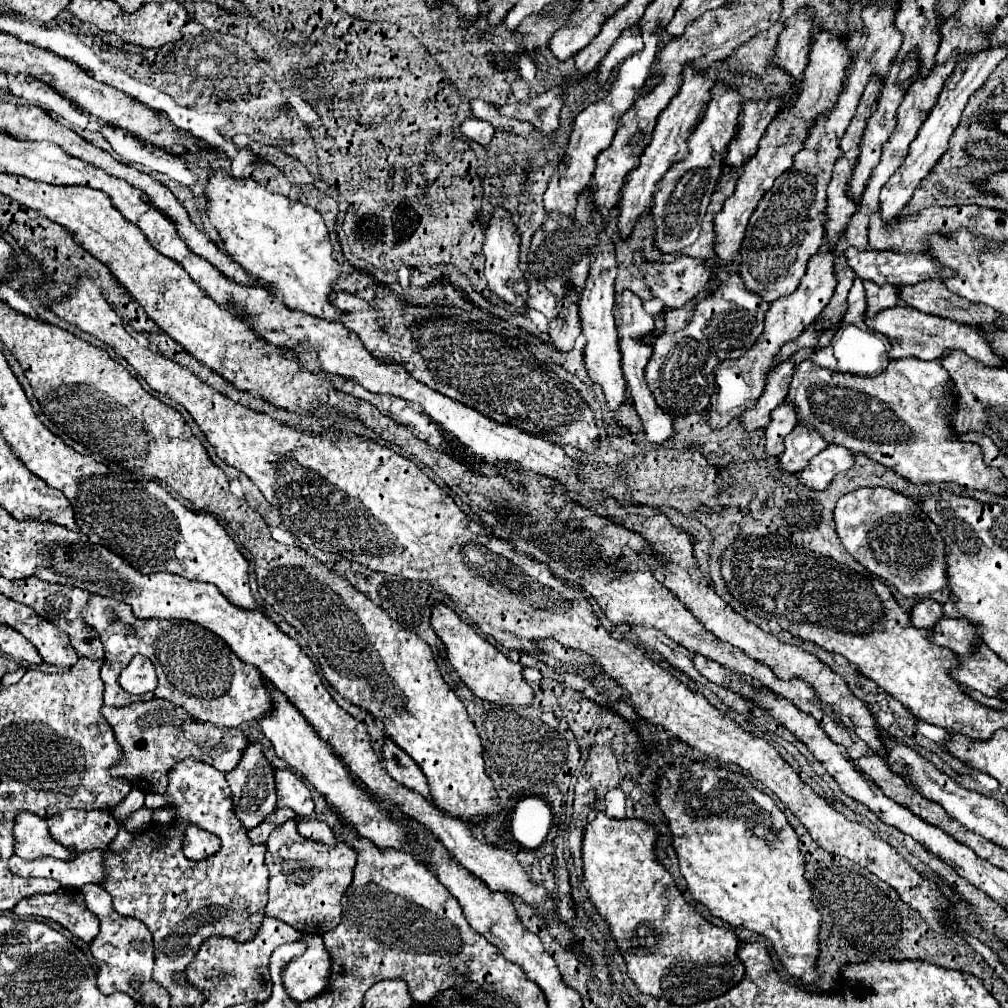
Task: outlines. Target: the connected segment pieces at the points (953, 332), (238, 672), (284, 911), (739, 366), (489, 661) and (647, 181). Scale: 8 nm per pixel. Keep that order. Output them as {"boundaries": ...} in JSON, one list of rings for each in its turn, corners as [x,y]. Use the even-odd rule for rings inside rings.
{"boundaries":[[[[898,306],[898,308],[886,308],[878,312],[878,316],[868,318],[866,324],[884,334],[890,340],[890,358],[902,358],[902,356],[916,356],[920,360],[938,360],[944,356],[944,350],[962,350],[970,358],[980,360],[986,366],[1002,366],[1002,360],[992,352],[990,344],[984,338],[984,332],[966,324],[956,324],[946,318],[938,318],[932,314],[918,312],[910,306]]],[[[90,593],[88,604],[82,610],[82,618],[99,633],[104,644],[102,678],[106,684],[104,704],[108,706],[128,706],[140,700],[166,698],[186,708],[198,722],[210,722],[214,726],[240,726],[250,720],[260,720],[274,710],[258,668],[242,662],[222,638],[202,628],[200,624],[188,620],[140,620],[132,614],[128,604],[96,593]],[[106,608],[114,608],[120,620],[110,623],[105,616]],[[128,626],[132,626],[130,632]],[[140,652],[152,660],[158,672],[158,688],[154,692],[134,696],[118,686],[118,674],[122,668],[126,668],[132,656]]],[[[288,820],[286,824],[278,826],[270,834],[266,846],[266,866],[270,870],[270,900],[266,904],[266,916],[274,916],[304,934],[322,936],[324,932],[334,930],[340,924],[342,914],[340,898],[350,886],[354,874],[354,848],[344,842],[328,846],[322,842],[302,838],[296,830],[294,820]]],[[[824,244],[820,248],[820,252],[810,260],[808,270],[798,286],[796,292],[792,292],[790,296],[782,296],[780,300],[776,300],[764,320],[764,332],[760,334],[760,338],[756,340],[756,344],[738,360],[724,360],[718,370],[716,370],[716,400],[710,402],[708,408],[708,422],[714,430],[724,428],[730,420],[742,416],[742,412],[754,408],[754,404],[758,402],[758,396],[764,390],[766,384],[766,374],[772,368],[772,358],[774,354],[790,340],[794,340],[796,336],[802,334],[802,330],[806,326],[810,326],[820,312],[824,310],[824,306],[828,304],[828,300],[832,298],[836,288],[836,276],[834,276],[834,254],[828,250],[828,246]]],[[[442,602],[436,604],[432,608],[430,624],[434,632],[440,636],[440,640],[444,642],[444,648],[454,672],[478,698],[494,704],[520,704],[520,706],[528,706],[534,700],[534,690],[522,678],[522,666],[506,658],[490,642],[478,636],[476,630],[464,620],[460,620],[460,616],[452,608],[444,606]]],[[[686,70],[684,72],[684,82],[678,90],[678,94],[670,100],[668,108],[658,116],[658,124],[654,128],[652,140],[646,146],[646,150],[640,156],[640,166],[634,168],[626,176],[626,184],[622,190],[620,198],[620,216],[618,216],[618,236],[628,238],[636,226],[636,220],[646,212],[646,208],[652,202],[652,194],[656,190],[656,184],[660,178],[666,174],[666,170],[674,164],[680,162],[688,156],[688,138],[698,126],[698,120],[702,120],[706,112],[706,104],[710,102],[710,88],[714,86],[714,80],[706,78],[702,72],[696,70]]]]}

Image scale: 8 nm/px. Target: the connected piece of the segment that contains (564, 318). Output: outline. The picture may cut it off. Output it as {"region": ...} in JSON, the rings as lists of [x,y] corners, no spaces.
{"region":[[[570,290],[570,294],[558,302],[560,310],[562,310],[560,318],[552,320],[548,326],[552,344],[560,352],[570,352],[574,346],[574,340],[580,334],[580,316],[578,316],[578,306],[574,300],[576,300],[576,294]]]}

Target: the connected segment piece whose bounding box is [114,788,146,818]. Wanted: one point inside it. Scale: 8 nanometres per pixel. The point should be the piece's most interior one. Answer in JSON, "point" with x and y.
{"point":[134,800]}

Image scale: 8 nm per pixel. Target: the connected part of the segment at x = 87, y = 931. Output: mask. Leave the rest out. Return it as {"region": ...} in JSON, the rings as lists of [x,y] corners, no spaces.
{"region":[[[58,888],[52,894],[36,894],[20,900],[12,912],[16,916],[48,918],[70,930],[76,938],[90,944],[98,936],[98,920],[86,908],[80,888]]]}

